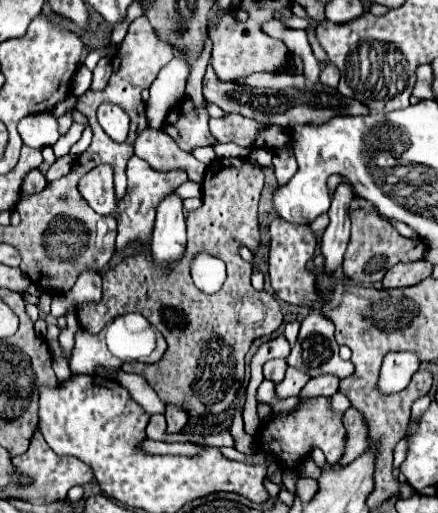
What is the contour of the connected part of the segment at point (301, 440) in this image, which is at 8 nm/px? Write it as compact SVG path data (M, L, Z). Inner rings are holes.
M308 397L300 401L298 409L286 415L270 415L268 421L262 425L256 433L256 445L258 449L266 451L276 459L276 463L284 471L296 471L302 465L306 457L318 447L326 455L326 463L330 467L336 467L340 457L344 455L344 443L346 443L346 429L342 423L342 413L332 411L330 397Z

